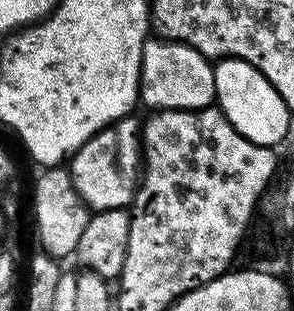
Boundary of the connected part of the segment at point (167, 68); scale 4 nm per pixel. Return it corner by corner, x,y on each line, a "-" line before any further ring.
153,37
148,40
143,49
141,58
141,93
142,104
146,103
149,109
158,111
202,111
204,107
214,106
217,98
215,89
214,64
205,59
195,49
186,43
172,43
170,39

